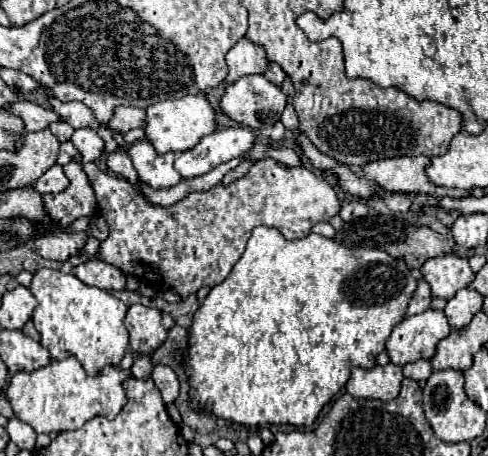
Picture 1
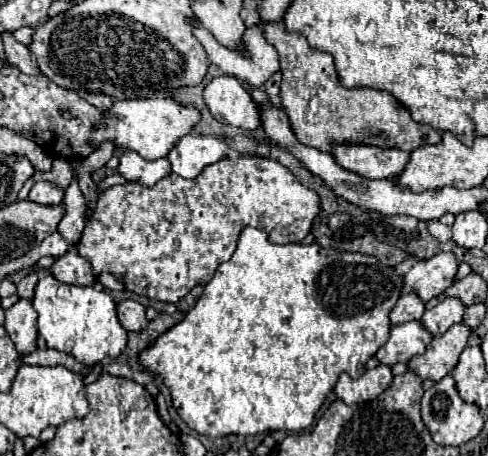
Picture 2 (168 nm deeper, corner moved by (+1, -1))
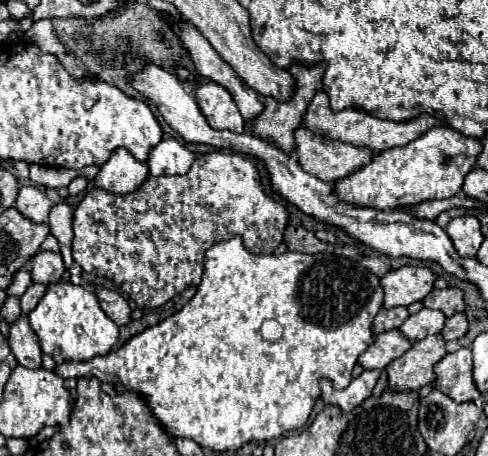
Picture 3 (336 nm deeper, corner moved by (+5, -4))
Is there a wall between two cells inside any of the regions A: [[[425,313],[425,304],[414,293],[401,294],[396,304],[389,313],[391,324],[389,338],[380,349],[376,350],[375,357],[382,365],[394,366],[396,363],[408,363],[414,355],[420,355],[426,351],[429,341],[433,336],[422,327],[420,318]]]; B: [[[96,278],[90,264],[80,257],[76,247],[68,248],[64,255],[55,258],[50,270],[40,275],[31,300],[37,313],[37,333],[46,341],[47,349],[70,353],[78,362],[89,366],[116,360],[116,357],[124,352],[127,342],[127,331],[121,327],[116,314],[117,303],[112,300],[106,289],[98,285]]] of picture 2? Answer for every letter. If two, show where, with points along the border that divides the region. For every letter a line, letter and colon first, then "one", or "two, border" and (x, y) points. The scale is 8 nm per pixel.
A: two, border (418, 320), (410, 320), (391, 326)
B: two, border (45, 273), (50, 273), (57, 280), (69, 284), (97, 285)

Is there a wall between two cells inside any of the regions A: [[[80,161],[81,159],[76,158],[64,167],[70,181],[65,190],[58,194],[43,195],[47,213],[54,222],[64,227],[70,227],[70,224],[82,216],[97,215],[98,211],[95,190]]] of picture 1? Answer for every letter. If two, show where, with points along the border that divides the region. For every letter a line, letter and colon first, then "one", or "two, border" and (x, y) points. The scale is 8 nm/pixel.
A: one

